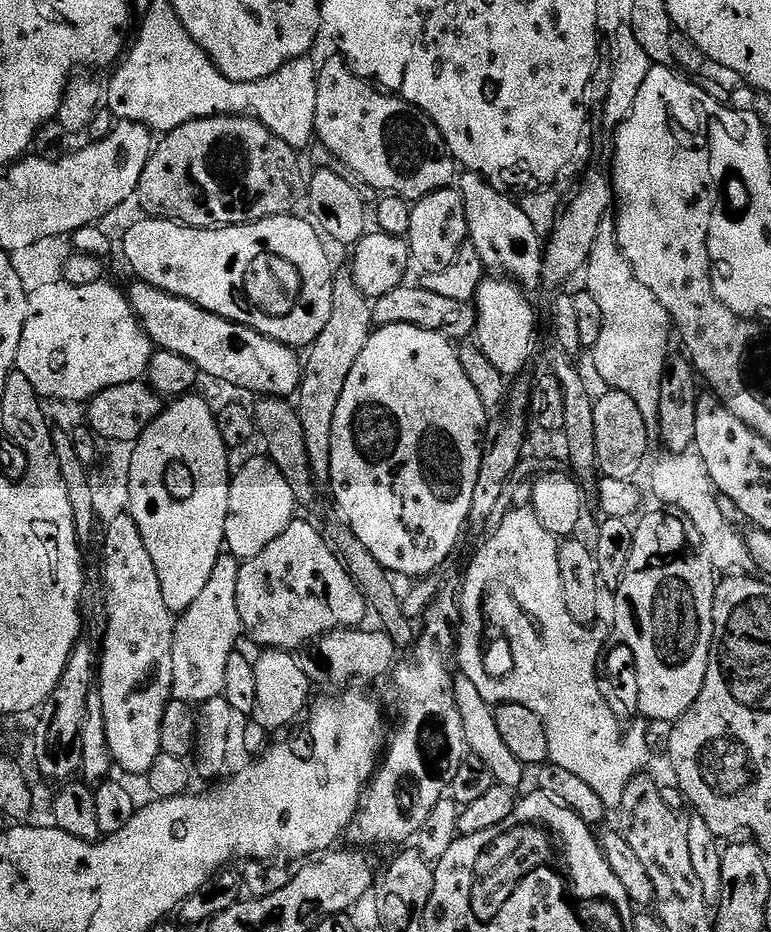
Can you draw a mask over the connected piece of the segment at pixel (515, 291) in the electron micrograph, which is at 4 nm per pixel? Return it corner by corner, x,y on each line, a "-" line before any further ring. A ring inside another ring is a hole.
485,278
474,299
475,343
505,378
518,375
531,362
536,348
536,312
524,296
527,296
525,289
511,279

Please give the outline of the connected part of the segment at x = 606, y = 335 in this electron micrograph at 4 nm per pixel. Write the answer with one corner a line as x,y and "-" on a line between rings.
604,219
594,242
594,250
586,265
587,295
592,296
601,312
601,337
591,349
592,364
596,372
608,383
609,389
625,392
634,398
634,406
642,410
642,418
649,426
659,421
658,400
662,398
662,374
670,359
668,335
673,335
674,325
668,311
638,282
626,254
620,249
616,226

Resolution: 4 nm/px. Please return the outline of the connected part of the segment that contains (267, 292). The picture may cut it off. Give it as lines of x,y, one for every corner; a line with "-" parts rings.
289,214
256,220
252,224
229,224
218,228
185,228
175,220
143,219
130,225
124,236
124,256
143,283
188,299
214,315
245,324
295,350
307,349
318,334
326,330
334,283
332,260
311,219
303,220
300,214

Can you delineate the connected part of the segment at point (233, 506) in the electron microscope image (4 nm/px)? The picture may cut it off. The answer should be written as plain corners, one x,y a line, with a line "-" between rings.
260,454
253,460
248,460
240,469
235,469
230,486
230,510
226,518
224,542
227,551
237,556
237,561
243,562
262,554
290,522
297,519
298,505
294,490
290,490
290,482
282,478
282,470
274,466
267,455

